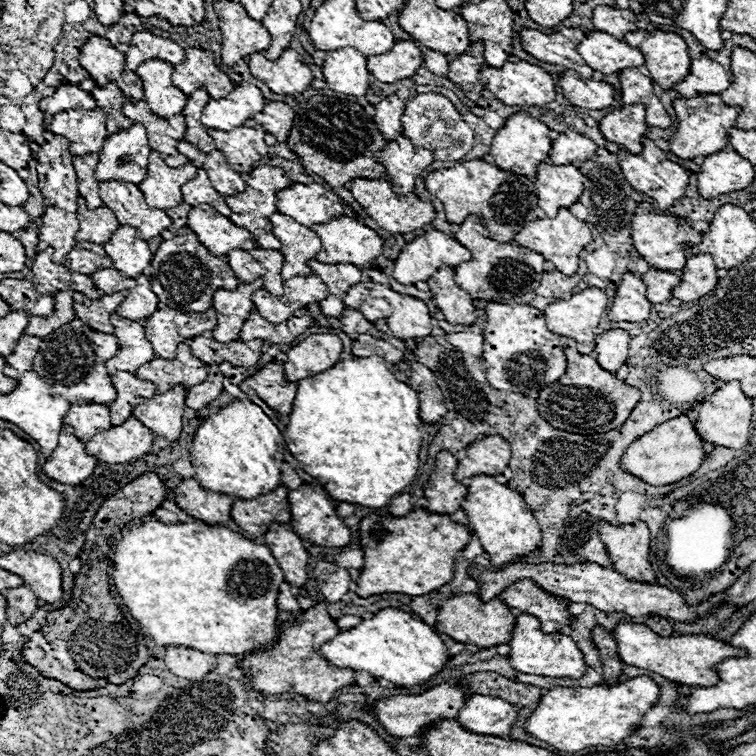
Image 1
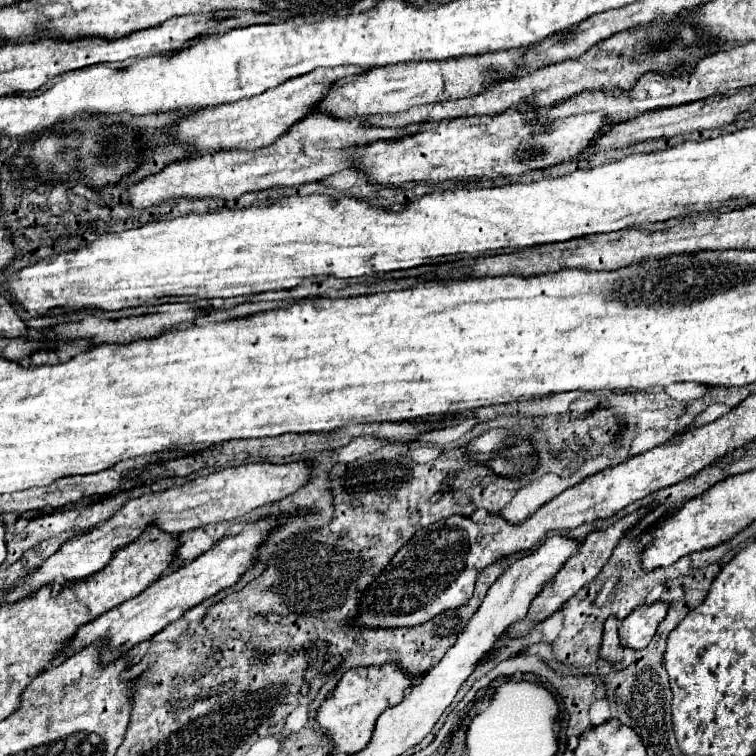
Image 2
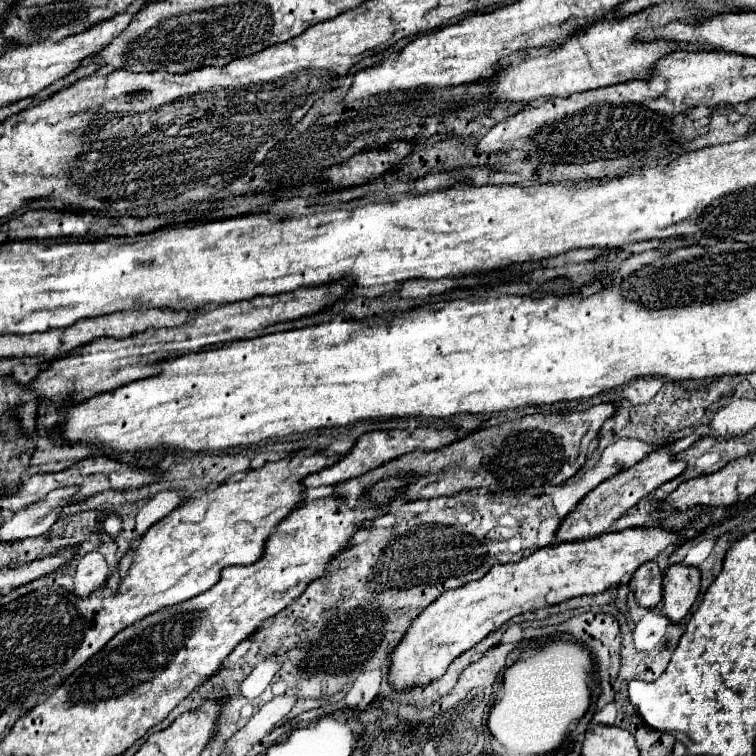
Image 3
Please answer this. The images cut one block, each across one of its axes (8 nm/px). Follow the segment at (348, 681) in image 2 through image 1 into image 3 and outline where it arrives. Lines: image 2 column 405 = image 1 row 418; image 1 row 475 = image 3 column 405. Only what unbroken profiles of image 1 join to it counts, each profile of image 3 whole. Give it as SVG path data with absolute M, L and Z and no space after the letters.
M738 504L732 508L702 508L700 514L684 528L626 528L620 532L606 532L582 542L546 546L536 550L528 558L522 558L520 562L504 566L498 564L482 580L444 592L410 622L400 644L390 652L388 682L398 692L404 692L406 688L424 686L432 680L438 680L462 652L476 646L482 638L498 630L510 618L544 606L560 604L582 594L604 592L614 584L620 584L624 574L634 574L644 562L656 560L668 546L676 546L686 540L688 528L702 532L704 516L710 516L714 524L722 524L726 518L740 514L746 508L748 504Z

